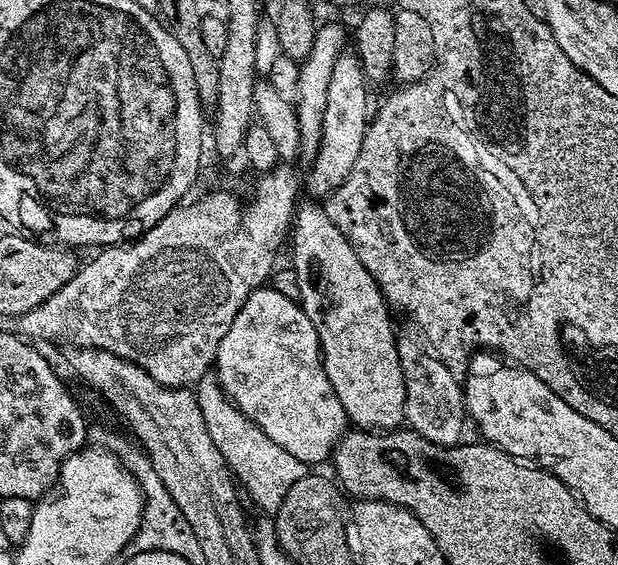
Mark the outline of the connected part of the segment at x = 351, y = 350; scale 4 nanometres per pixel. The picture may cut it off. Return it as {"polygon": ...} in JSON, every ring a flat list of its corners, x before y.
{"polygon":[[317,202,302,203,296,209,291,225,291,244,293,240,292,271,297,273,300,305,311,318,319,334,321,359,325,361,327,378,343,402,348,423,361,430,397,430,405,424,405,399,407,390,403,382,401,355,397,349,398,333,393,333,389,321,390,305,375,278,363,266,359,254,355,254,353,244,342,234,339,226,327,218,324,207]]}

